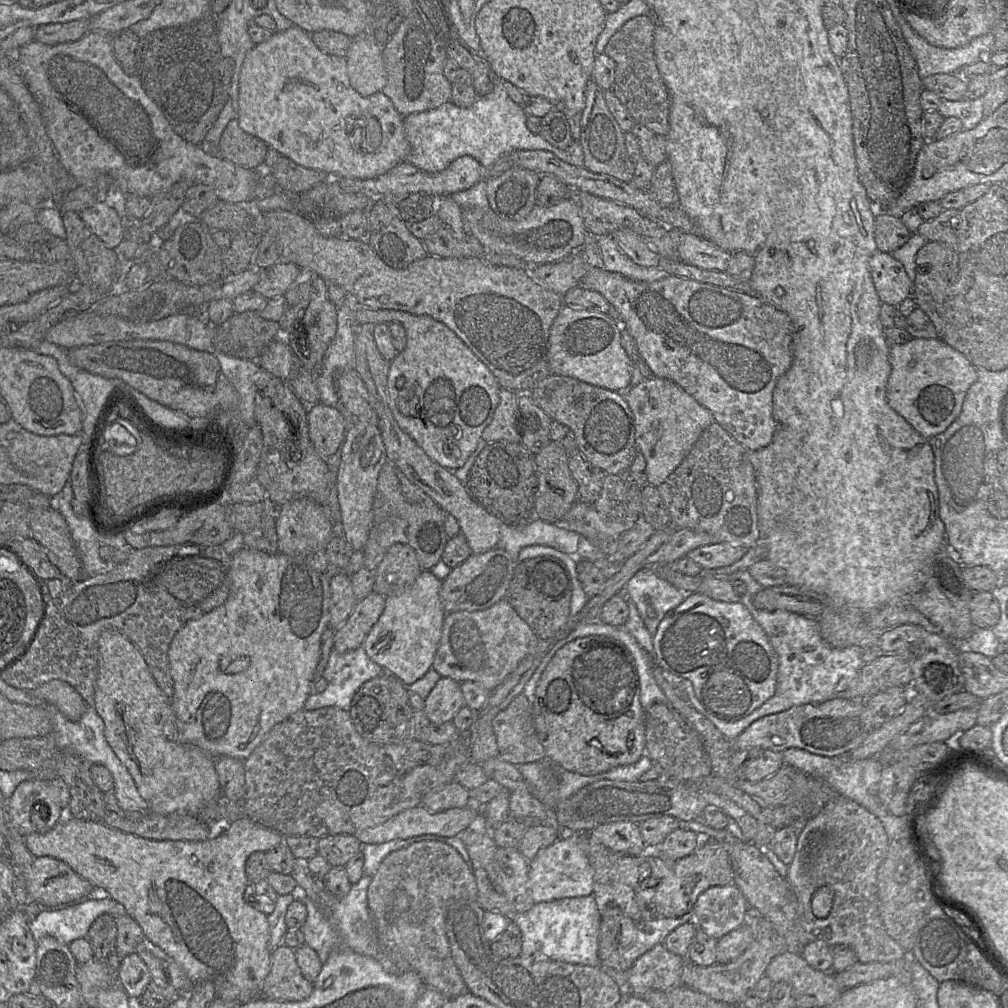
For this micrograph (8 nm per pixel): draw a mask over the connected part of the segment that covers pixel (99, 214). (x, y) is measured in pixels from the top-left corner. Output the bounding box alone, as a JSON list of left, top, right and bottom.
[79,201,124,249]

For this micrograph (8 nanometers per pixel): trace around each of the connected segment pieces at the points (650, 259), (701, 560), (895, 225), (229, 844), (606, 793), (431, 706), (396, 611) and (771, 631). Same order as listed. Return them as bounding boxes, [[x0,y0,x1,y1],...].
[[612,229,660,267],[686,543,747,569],[874,212,912,254],[25,814,285,1003],[553,776,776,849],[423,677,465,724],[362,571,447,685],[703,570,864,741]]

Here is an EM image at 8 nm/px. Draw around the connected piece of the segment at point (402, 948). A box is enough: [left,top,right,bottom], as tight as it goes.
[367,840,476,999]

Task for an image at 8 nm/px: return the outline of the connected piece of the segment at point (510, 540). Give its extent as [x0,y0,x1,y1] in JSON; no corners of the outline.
[498,519,580,561]

